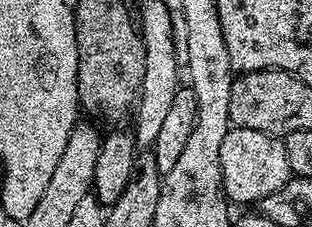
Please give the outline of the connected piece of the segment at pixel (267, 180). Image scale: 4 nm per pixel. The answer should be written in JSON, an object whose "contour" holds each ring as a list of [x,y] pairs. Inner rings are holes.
{"contour":[[[229,128],[226,139],[222,139],[222,179],[224,192],[229,202],[240,205],[258,203],[266,195],[278,191],[288,182],[290,170],[283,140],[270,133],[250,131],[249,129]]]}

